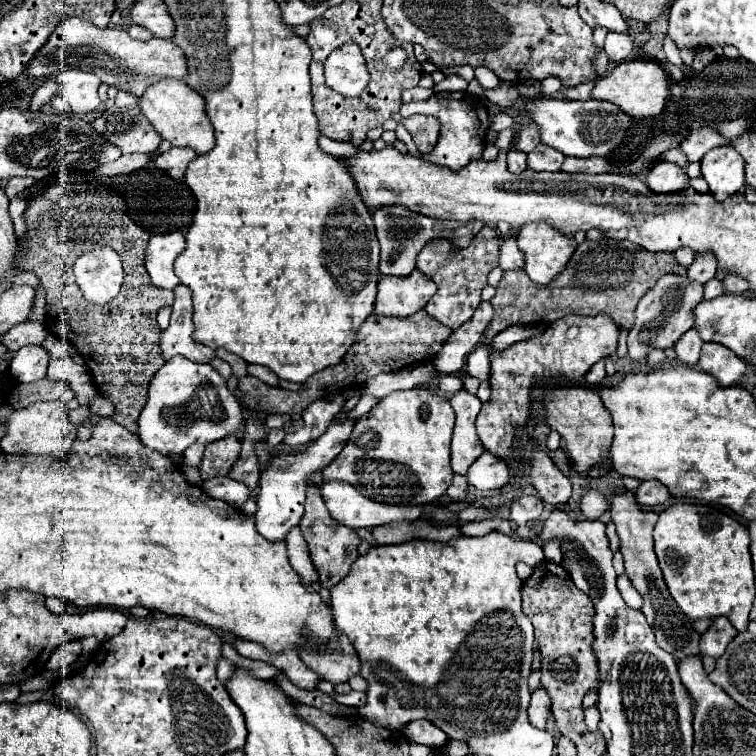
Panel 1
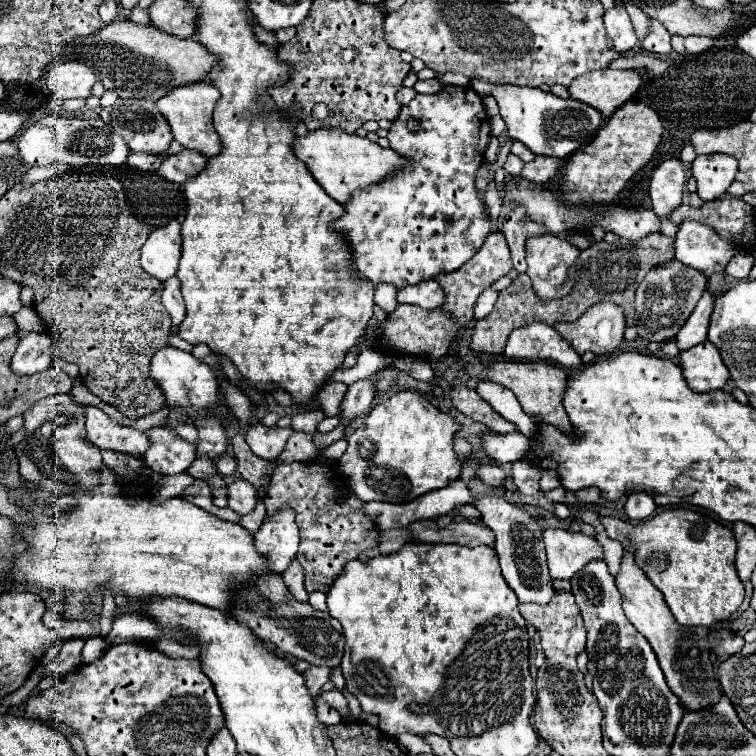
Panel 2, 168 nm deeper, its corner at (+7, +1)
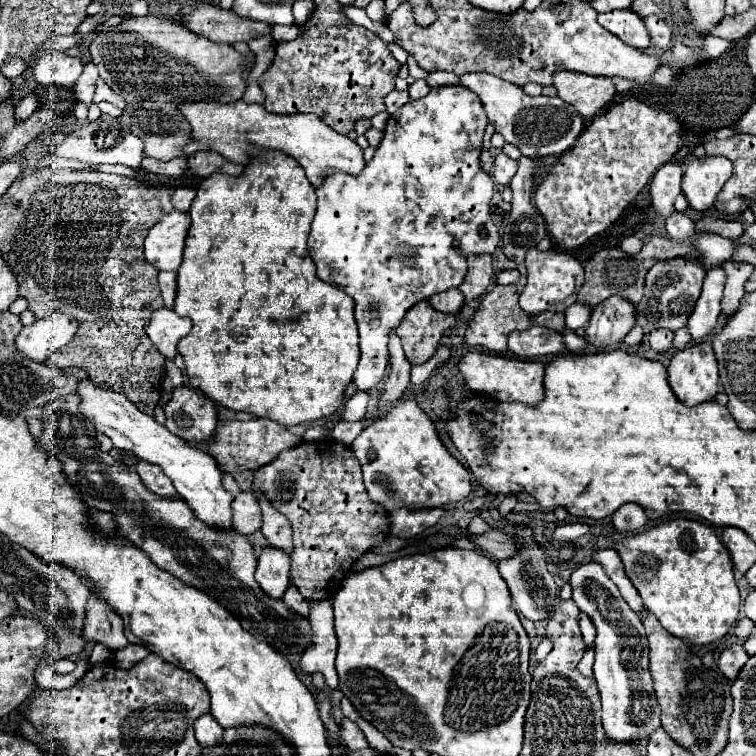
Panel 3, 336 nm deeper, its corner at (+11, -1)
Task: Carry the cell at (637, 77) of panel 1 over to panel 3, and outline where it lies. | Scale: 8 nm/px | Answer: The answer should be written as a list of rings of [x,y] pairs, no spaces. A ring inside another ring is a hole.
[[[566,70],[552,74],[552,86],[558,90],[558,96],[566,104],[574,106],[582,118],[594,116],[616,94],[612,78],[596,78]]]

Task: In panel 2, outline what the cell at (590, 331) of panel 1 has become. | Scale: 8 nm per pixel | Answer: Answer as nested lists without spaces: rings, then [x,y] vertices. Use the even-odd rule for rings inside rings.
[[[598,302],[594,304],[586,314],[582,314],[578,320],[574,322],[560,322],[554,324],[554,330],[566,340],[570,342],[570,346],[582,356],[584,352],[594,352],[596,356],[608,356],[612,354],[624,336],[624,312],[612,304],[612,302]]]

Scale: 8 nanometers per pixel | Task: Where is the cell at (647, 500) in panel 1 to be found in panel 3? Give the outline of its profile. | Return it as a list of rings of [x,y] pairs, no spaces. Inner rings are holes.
[[[624,504],[620,506],[614,516],[612,516],[612,524],[614,530],[618,534],[626,534],[626,532],[634,532],[638,528],[642,528],[646,524],[646,514],[638,504]]]

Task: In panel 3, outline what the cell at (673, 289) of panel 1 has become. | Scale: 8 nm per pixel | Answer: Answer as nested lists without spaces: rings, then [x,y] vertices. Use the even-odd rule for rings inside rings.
[[[672,258],[656,262],[656,266],[652,266],[652,270],[646,276],[644,298],[636,306],[636,322],[644,328],[644,332],[648,334],[654,328],[666,328],[674,332],[682,328],[688,322],[696,300],[700,298],[704,274],[704,266],[700,266],[700,262],[692,262],[692,258]]]

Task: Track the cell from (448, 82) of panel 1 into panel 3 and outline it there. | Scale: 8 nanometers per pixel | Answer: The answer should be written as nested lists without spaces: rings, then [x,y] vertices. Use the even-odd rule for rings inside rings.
[[[416,80],[416,82],[408,88],[408,94],[410,94],[410,98],[412,98],[412,100],[424,98],[428,92],[430,92],[430,86],[428,86],[424,80]]]

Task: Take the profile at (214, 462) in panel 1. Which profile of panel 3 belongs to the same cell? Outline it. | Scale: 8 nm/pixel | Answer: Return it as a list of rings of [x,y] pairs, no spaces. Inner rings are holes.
[[[188,386],[174,388],[172,400],[164,406],[164,412],[164,426],[172,430],[172,434],[184,438],[186,442],[210,440],[218,424],[214,402]]]

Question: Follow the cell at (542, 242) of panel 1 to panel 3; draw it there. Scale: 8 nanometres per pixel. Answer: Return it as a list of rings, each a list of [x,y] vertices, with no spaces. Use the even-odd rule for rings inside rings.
[[[532,248],[526,254],[526,270],[528,270],[528,284],[520,294],[520,308],[526,314],[540,314],[548,310],[564,312],[570,304],[576,302],[580,284],[584,284],[584,268],[568,252],[558,252],[558,250],[540,252]]]

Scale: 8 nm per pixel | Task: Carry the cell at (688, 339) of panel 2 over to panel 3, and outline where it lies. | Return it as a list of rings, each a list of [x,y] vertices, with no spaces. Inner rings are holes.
[[[716,266],[716,270],[708,270],[702,294],[696,302],[692,316],[688,318],[688,330],[692,334],[692,340],[696,342],[704,340],[714,332],[720,316],[720,300],[724,284],[726,284],[726,272],[722,266]]]

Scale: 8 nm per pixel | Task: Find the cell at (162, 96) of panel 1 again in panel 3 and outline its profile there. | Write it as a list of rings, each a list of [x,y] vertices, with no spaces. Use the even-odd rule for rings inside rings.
[[[244,100],[232,104],[218,102],[186,102],[180,104],[182,114],[192,126],[192,134],[198,142],[204,142],[212,150],[236,164],[250,164],[250,148],[254,152],[278,150],[292,156],[306,172],[312,186],[320,186],[324,176],[334,172],[360,174],[364,168],[362,148],[344,134],[338,134],[326,126],[316,114],[272,114],[262,104],[248,104]]]

